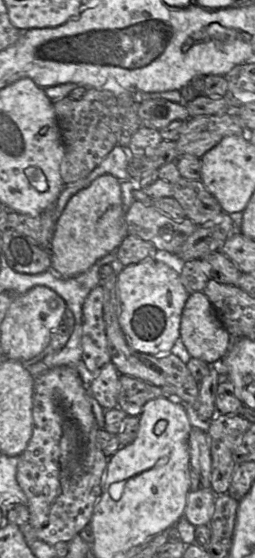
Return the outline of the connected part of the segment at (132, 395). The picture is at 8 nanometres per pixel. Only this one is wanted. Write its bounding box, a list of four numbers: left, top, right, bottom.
[117,375,169,416]

